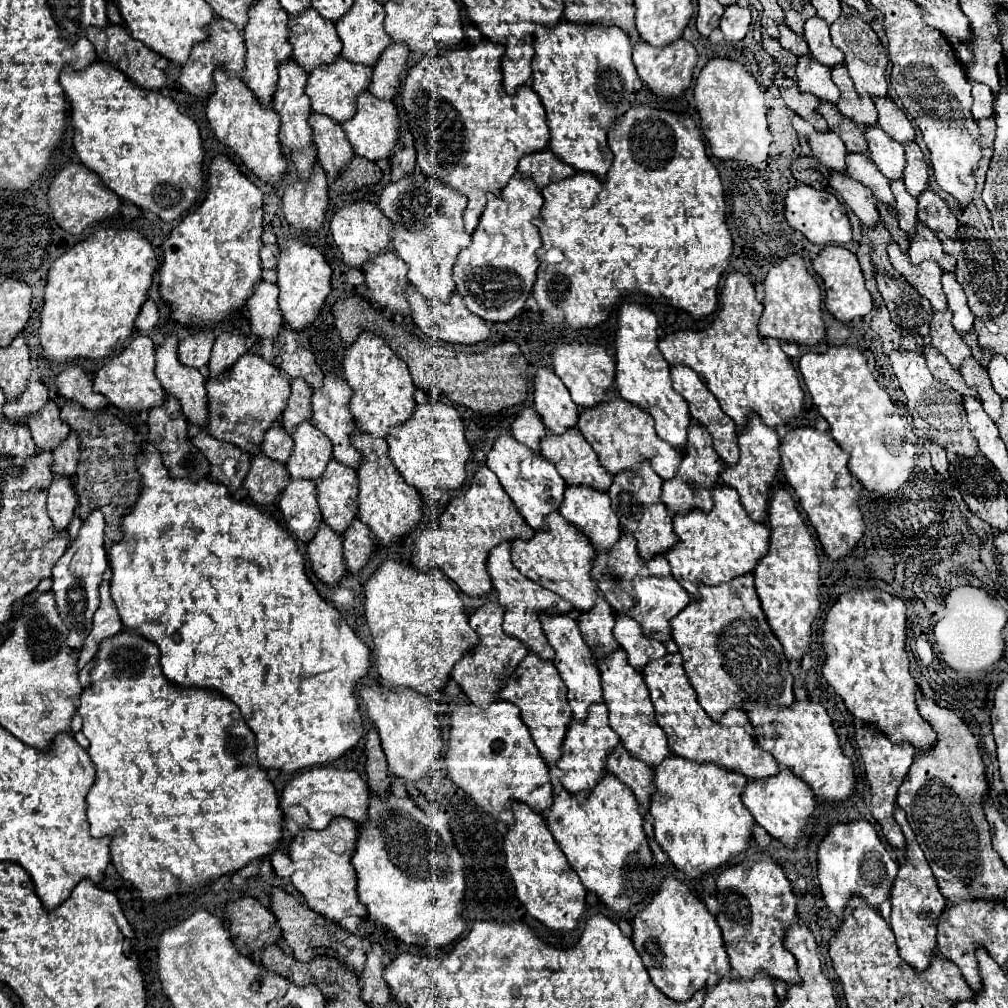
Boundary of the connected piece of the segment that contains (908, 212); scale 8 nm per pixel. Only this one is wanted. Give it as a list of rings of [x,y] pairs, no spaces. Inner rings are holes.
[[[894,179],[890,185],[892,185],[892,193],[896,197],[896,211],[898,211],[900,229],[912,235],[916,229],[916,199],[906,191],[902,179]]]

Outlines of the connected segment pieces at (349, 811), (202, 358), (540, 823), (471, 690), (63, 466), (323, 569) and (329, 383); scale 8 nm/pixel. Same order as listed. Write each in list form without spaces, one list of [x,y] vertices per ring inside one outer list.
[[[312,767],[296,775],[282,793],[280,809],[288,811],[292,805],[306,807],[310,815],[310,829],[326,829],[334,817],[346,817],[362,825],[368,819],[368,801],[370,789],[366,781],[356,771],[342,771],[332,767]]]
[[[196,329],[190,337],[186,337],[178,347],[178,359],[186,367],[204,369],[210,359],[210,351],[214,345],[212,329]]]
[[[514,803],[514,819],[514,827],[510,827],[504,837],[504,851],[506,869],[516,885],[516,897],[526,911],[548,929],[574,931],[586,913],[586,889],[580,877],[558,849],[558,843],[538,813],[528,805]]]
[[[488,601],[470,617],[470,627],[478,633],[480,645],[474,651],[470,651],[462,661],[458,661],[458,665],[454,665],[452,669],[452,679],[462,687],[466,697],[478,707],[486,707],[498,699],[496,693],[506,685],[508,677],[516,671],[522,657],[528,655],[526,645],[522,645],[518,639],[508,637],[502,631],[502,615],[504,609],[498,603]]]
[[[74,433],[58,447],[54,449],[54,475],[56,477],[72,477],[76,473],[76,465],[80,459],[80,441]]]
[[[324,523],[320,525],[316,537],[308,543],[308,559],[312,573],[326,585],[338,583],[346,573],[342,537],[330,531]]]
[[[326,375],[324,377],[324,385],[322,389],[316,389],[312,395],[312,423],[316,429],[320,429],[334,445],[334,459],[340,461],[346,467],[358,469],[360,461],[364,459],[360,451],[356,451],[356,447],[352,445],[352,433],[354,433],[354,419],[352,413],[348,411],[348,403],[352,399],[352,389],[348,383],[344,383],[344,379],[340,379],[338,375]]]

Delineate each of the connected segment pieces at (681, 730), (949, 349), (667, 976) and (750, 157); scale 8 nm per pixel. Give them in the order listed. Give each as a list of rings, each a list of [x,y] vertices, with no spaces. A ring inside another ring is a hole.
[[[664,655],[662,659],[652,661],[644,667],[644,681],[650,691],[652,705],[656,709],[656,723],[664,729],[668,737],[668,747],[674,755],[696,761],[696,763],[714,763],[724,769],[746,775],[752,781],[774,777],[780,771],[780,765],[756,743],[754,727],[748,721],[748,715],[740,709],[730,709],[720,723],[710,721],[704,709],[696,701],[696,693],[684,673],[680,655]]]
[[[934,311],[932,321],[930,321],[930,343],[944,353],[944,357],[954,365],[954,369],[960,369],[960,363],[970,357],[970,347],[964,343],[960,333],[952,327],[950,323],[952,313],[948,311]]]
[[[666,877],[660,891],[656,893],[656,897],[650,899],[650,903],[634,919],[632,925],[634,925],[634,933],[632,933],[634,949],[640,953],[654,987],[662,989],[662,993],[666,997],[670,997],[672,1001],[678,1001],[678,1003],[688,1001],[698,989],[704,989],[708,985],[708,981],[712,981],[712,979],[720,981],[720,979],[732,977],[728,955],[726,955],[724,941],[722,941],[722,933],[720,933],[720,927],[718,927],[714,915],[682,881],[678,881],[674,877]]]
[[[712,59],[700,71],[694,85],[700,127],[710,143],[710,151],[720,161],[738,161],[756,165],[768,159],[772,135],[766,125],[766,107],[758,83],[742,63],[730,59]]]

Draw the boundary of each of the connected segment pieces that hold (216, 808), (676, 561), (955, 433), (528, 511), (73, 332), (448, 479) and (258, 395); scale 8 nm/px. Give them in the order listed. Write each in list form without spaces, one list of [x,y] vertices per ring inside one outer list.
[[[124,629],[118,635],[104,639],[98,649],[98,663],[92,669],[92,687],[84,689],[80,695],[80,707],[78,713],[84,719],[82,733],[90,739],[88,753],[96,765],[96,781],[94,787],[88,793],[88,821],[90,821],[90,833],[92,837],[110,837],[110,851],[112,851],[112,863],[120,877],[128,883],[132,883],[132,889],[140,893],[140,899],[144,903],[160,903],[166,901],[172,895],[186,895],[194,893],[196,889],[204,887],[210,881],[220,879],[222,875],[236,873],[244,869],[248,863],[270,857],[276,849],[280,849],[282,843],[282,811],[278,809],[278,795],[274,791],[274,785],[270,783],[268,775],[260,769],[256,761],[256,741],[254,733],[238,713],[238,707],[220,697],[216,691],[206,689],[178,689],[172,685],[160,671],[158,663],[158,647],[154,647],[152,641],[146,641],[144,637]]]
[[[726,485],[714,487],[714,509],[710,513],[694,509],[686,515],[674,515],[674,533],[680,541],[668,551],[666,559],[670,561],[674,579],[692,595],[694,601],[700,601],[700,585],[712,587],[754,573],[754,567],[770,547],[770,529],[754,523],[744,511],[738,493]]]
[[[898,349],[898,351],[890,353],[890,361],[892,361],[894,375],[900,383],[900,389],[908,397],[906,405],[914,417],[914,427],[924,431],[928,439],[942,445],[946,451],[952,451],[952,453],[964,455],[964,457],[974,457],[978,451],[978,445],[970,433],[970,427],[966,421],[966,411],[962,409],[962,395],[958,391],[950,389],[948,385],[936,381],[930,375],[922,353]]]
[[[500,435],[496,439],[492,451],[488,453],[486,465],[496,473],[500,485],[510,495],[518,513],[524,517],[524,521],[534,531],[544,531],[546,529],[544,517],[552,511],[558,511],[566,491],[566,485],[558,475],[558,471],[554,469],[554,465],[550,465],[550,461],[546,461],[542,455],[534,455],[530,449],[514,441],[512,435]]]
[[[100,229],[96,235],[58,257],[48,271],[44,307],[40,313],[40,357],[50,363],[68,363],[74,359],[100,361],[104,357],[118,355],[134,331],[134,321],[142,303],[148,299],[148,287],[152,285],[156,265],[156,253],[150,243],[134,229]]]
[[[430,401],[416,405],[414,415],[404,425],[392,427],[386,441],[390,447],[390,461],[408,485],[416,487],[420,493],[430,493],[434,489],[454,491],[464,485],[470,445],[464,439],[464,425],[452,405],[436,405]]]
[[[246,353],[230,371],[224,373],[220,379],[206,379],[208,389],[208,403],[210,403],[210,417],[208,417],[208,431],[212,437],[232,443],[250,455],[258,455],[264,433],[282,417],[290,395],[288,377],[262,357]]]

